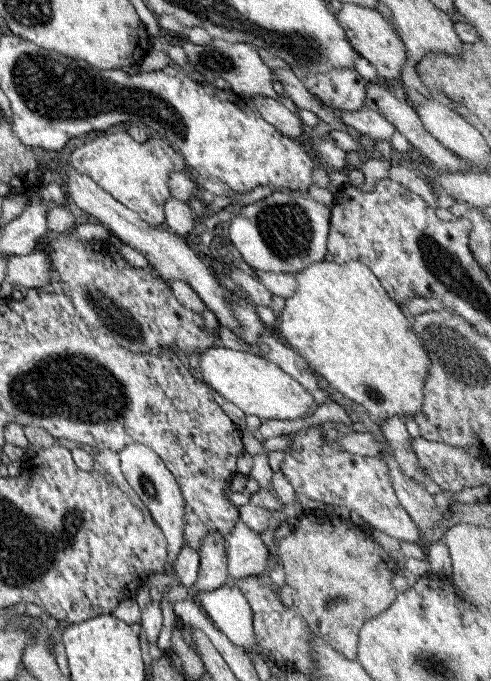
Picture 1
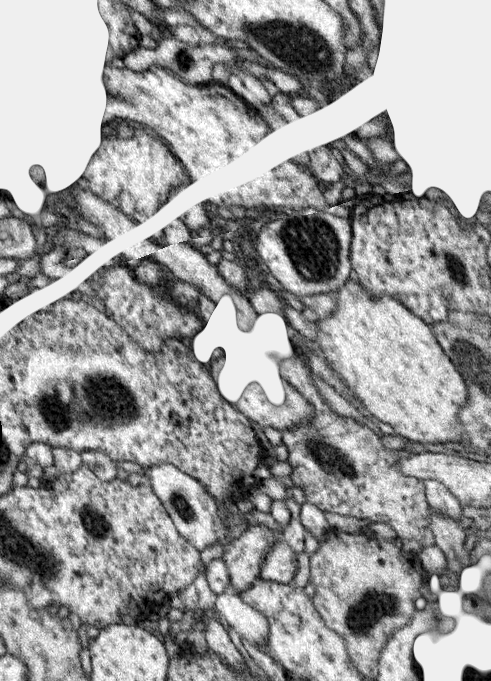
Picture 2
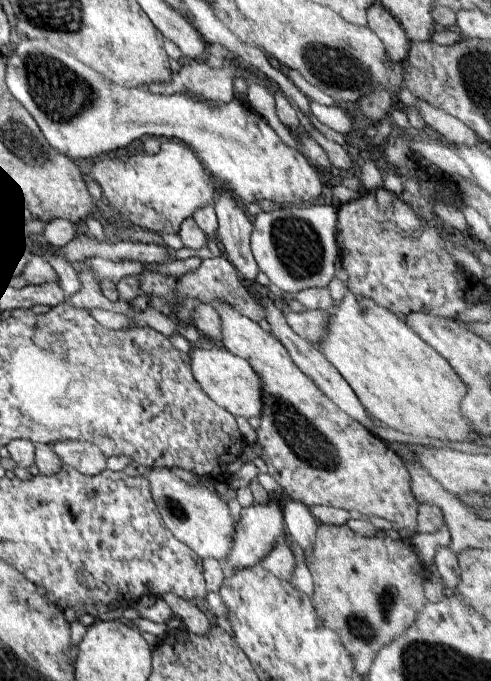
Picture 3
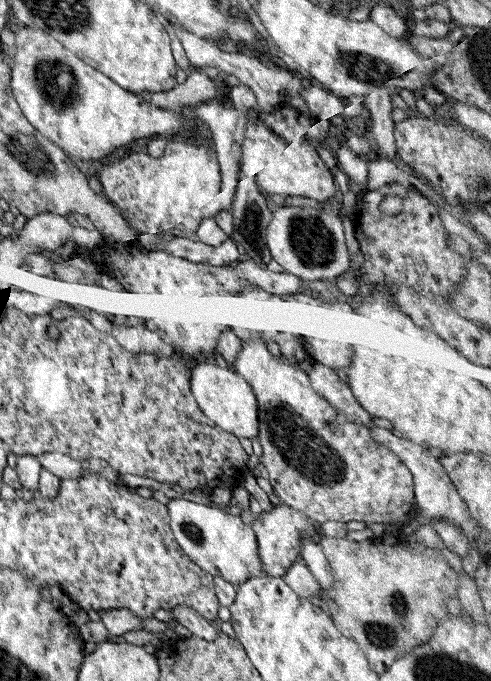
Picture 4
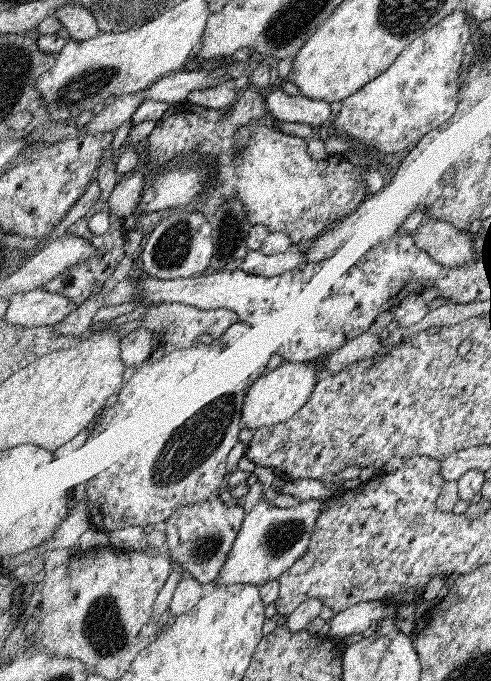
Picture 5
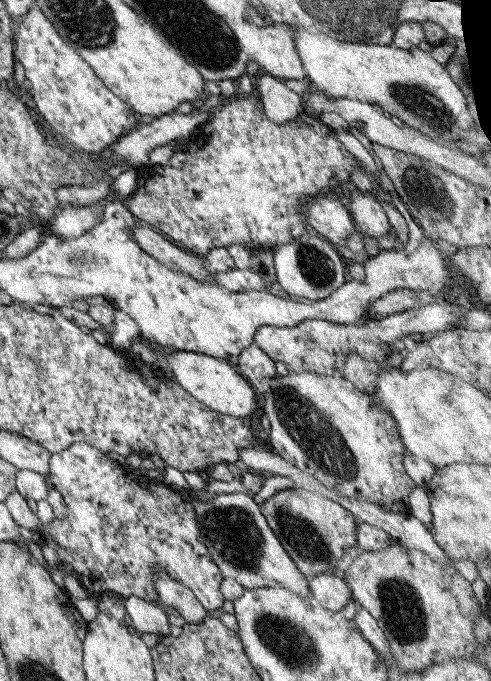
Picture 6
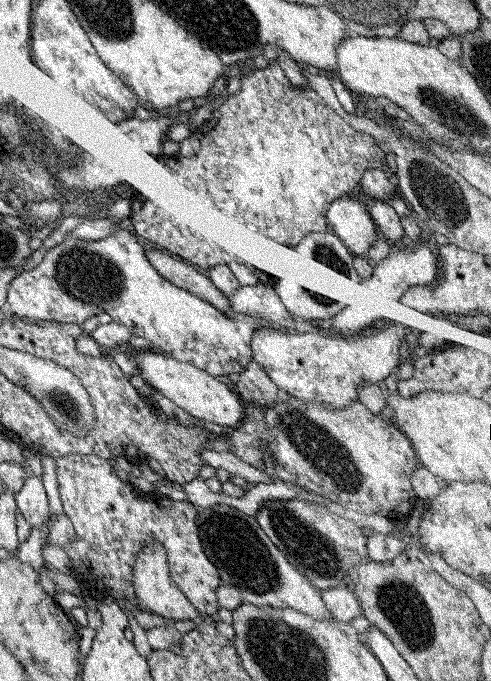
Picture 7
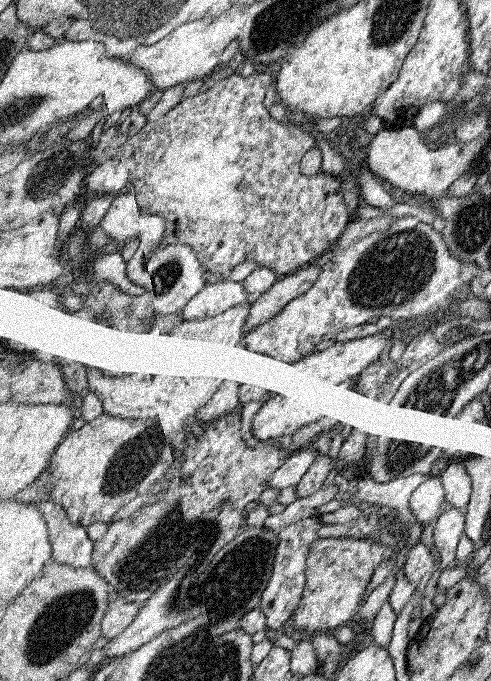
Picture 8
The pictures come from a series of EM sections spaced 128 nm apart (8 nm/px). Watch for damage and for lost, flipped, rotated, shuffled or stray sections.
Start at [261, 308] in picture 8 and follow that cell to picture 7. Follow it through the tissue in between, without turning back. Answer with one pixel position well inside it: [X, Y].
[187, 277]

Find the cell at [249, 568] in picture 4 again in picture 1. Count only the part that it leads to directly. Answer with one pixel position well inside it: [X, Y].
[159, 490]

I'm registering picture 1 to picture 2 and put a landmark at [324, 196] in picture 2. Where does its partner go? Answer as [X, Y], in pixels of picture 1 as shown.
[328, 182]

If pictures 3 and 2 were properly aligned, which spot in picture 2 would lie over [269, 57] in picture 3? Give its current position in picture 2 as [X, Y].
[250, 47]

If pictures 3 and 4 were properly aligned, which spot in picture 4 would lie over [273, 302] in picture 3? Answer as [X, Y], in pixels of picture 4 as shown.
[283, 288]

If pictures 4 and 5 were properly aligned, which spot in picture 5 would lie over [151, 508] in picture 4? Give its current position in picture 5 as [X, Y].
[348, 501]

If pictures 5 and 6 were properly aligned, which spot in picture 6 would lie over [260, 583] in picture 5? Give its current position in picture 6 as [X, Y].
[236, 575]

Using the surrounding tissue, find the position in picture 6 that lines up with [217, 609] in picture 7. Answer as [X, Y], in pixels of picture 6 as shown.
[222, 600]

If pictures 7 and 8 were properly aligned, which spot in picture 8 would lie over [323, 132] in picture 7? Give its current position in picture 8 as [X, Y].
[184, 140]

